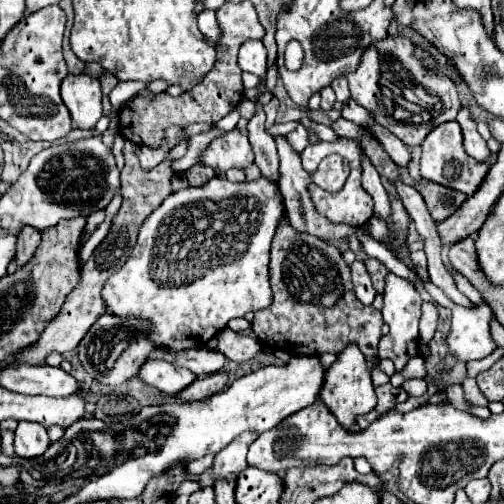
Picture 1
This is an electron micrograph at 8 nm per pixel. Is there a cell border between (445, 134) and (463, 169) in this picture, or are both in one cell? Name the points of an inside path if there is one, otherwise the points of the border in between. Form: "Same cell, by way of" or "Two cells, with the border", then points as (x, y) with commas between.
Same cell, by way of (456, 151)

